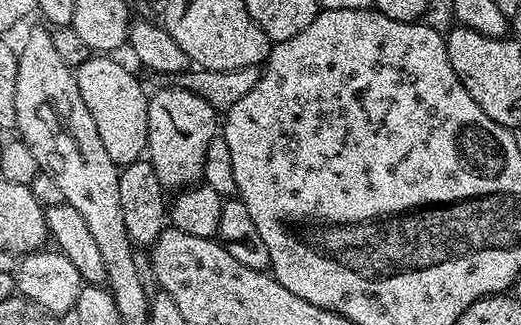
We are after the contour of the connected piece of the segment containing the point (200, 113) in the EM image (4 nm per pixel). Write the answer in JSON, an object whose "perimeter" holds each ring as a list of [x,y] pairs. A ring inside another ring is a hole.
{"perimeter":[[[179,86],[165,88],[148,98],[148,159],[155,169],[159,184],[170,192],[177,192],[202,182],[204,156],[208,144],[219,133],[219,115],[210,107],[208,100],[200,100]]]}

